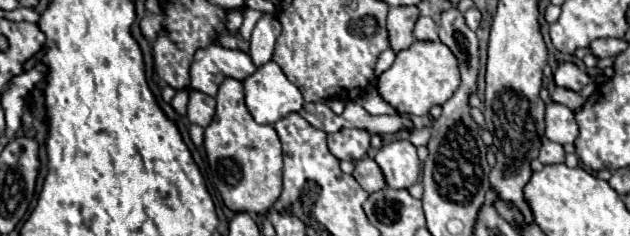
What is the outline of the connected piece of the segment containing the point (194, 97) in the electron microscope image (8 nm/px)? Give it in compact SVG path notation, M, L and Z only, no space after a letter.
M190 89L188 91L188 119L190 123L196 123L200 127L206 127L214 113L216 113L216 99L210 97L210 95L204 95L202 91L196 91L196 89Z

